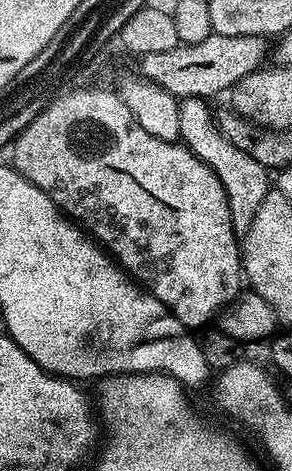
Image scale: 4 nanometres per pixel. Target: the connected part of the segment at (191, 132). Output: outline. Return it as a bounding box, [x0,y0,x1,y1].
[178,96,272,233]

